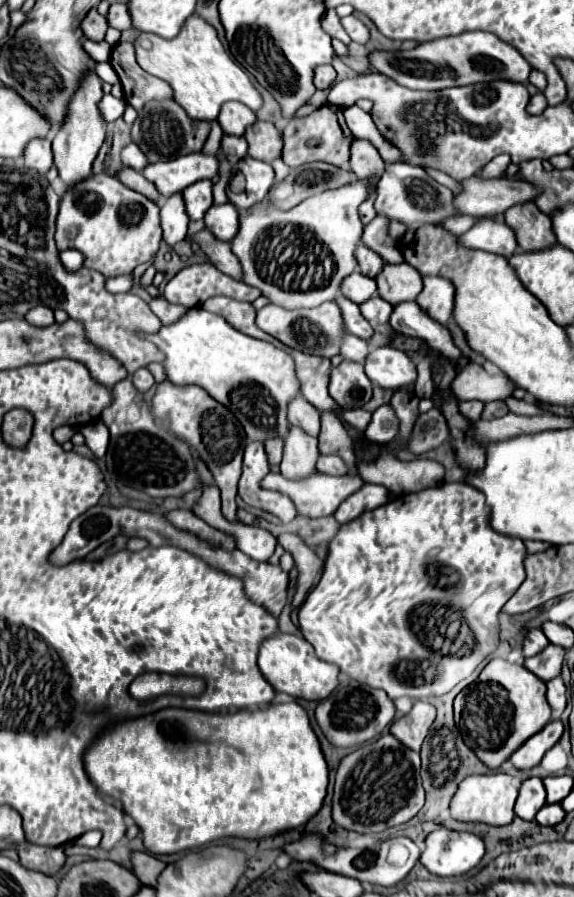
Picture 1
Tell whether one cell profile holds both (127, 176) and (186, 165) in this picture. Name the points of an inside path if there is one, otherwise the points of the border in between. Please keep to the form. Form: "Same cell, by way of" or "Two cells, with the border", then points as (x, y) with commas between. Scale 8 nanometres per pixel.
Two cells, with the border (142, 172), (143, 176), (147, 180), (149, 180), (149, 182), (152, 182), (157, 187), (157, 190), (160, 192), (161, 201)

